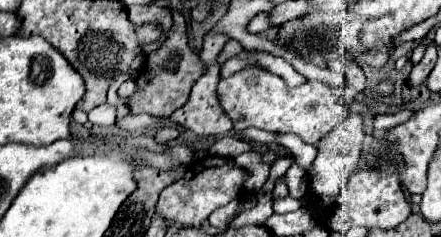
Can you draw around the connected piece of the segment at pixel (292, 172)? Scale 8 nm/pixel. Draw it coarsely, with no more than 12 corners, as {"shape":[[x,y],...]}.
{"shape":[[297,162],[281,176],[289,196],[307,194],[307,174]]}

